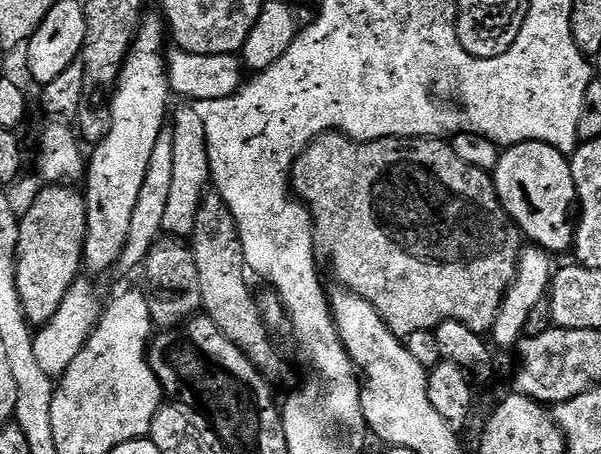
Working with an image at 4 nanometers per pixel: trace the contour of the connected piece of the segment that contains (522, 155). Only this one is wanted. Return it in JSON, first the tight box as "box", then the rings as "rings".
{"box":[492,143,576,253],"rings":[[[517,143],[499,155],[502,156],[492,170],[494,193],[519,232],[547,253],[569,252],[576,230],[572,222],[576,196],[569,158],[547,143]]]}

